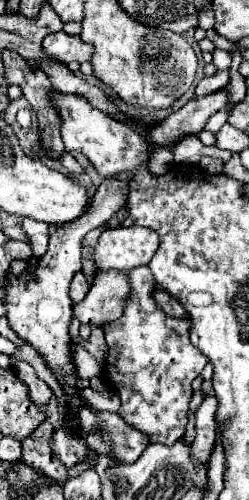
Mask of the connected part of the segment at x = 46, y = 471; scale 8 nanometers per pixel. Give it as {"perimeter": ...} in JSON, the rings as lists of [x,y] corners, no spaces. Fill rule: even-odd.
{"perimeter":[[[43,420],[39,428],[35,428],[35,432],[27,440],[23,440],[21,458],[17,462],[35,470],[45,482],[59,484],[59,482],[65,482],[69,476],[63,464],[59,464],[59,460],[51,456],[51,446],[49,446],[51,432],[53,432],[51,422]]]}

